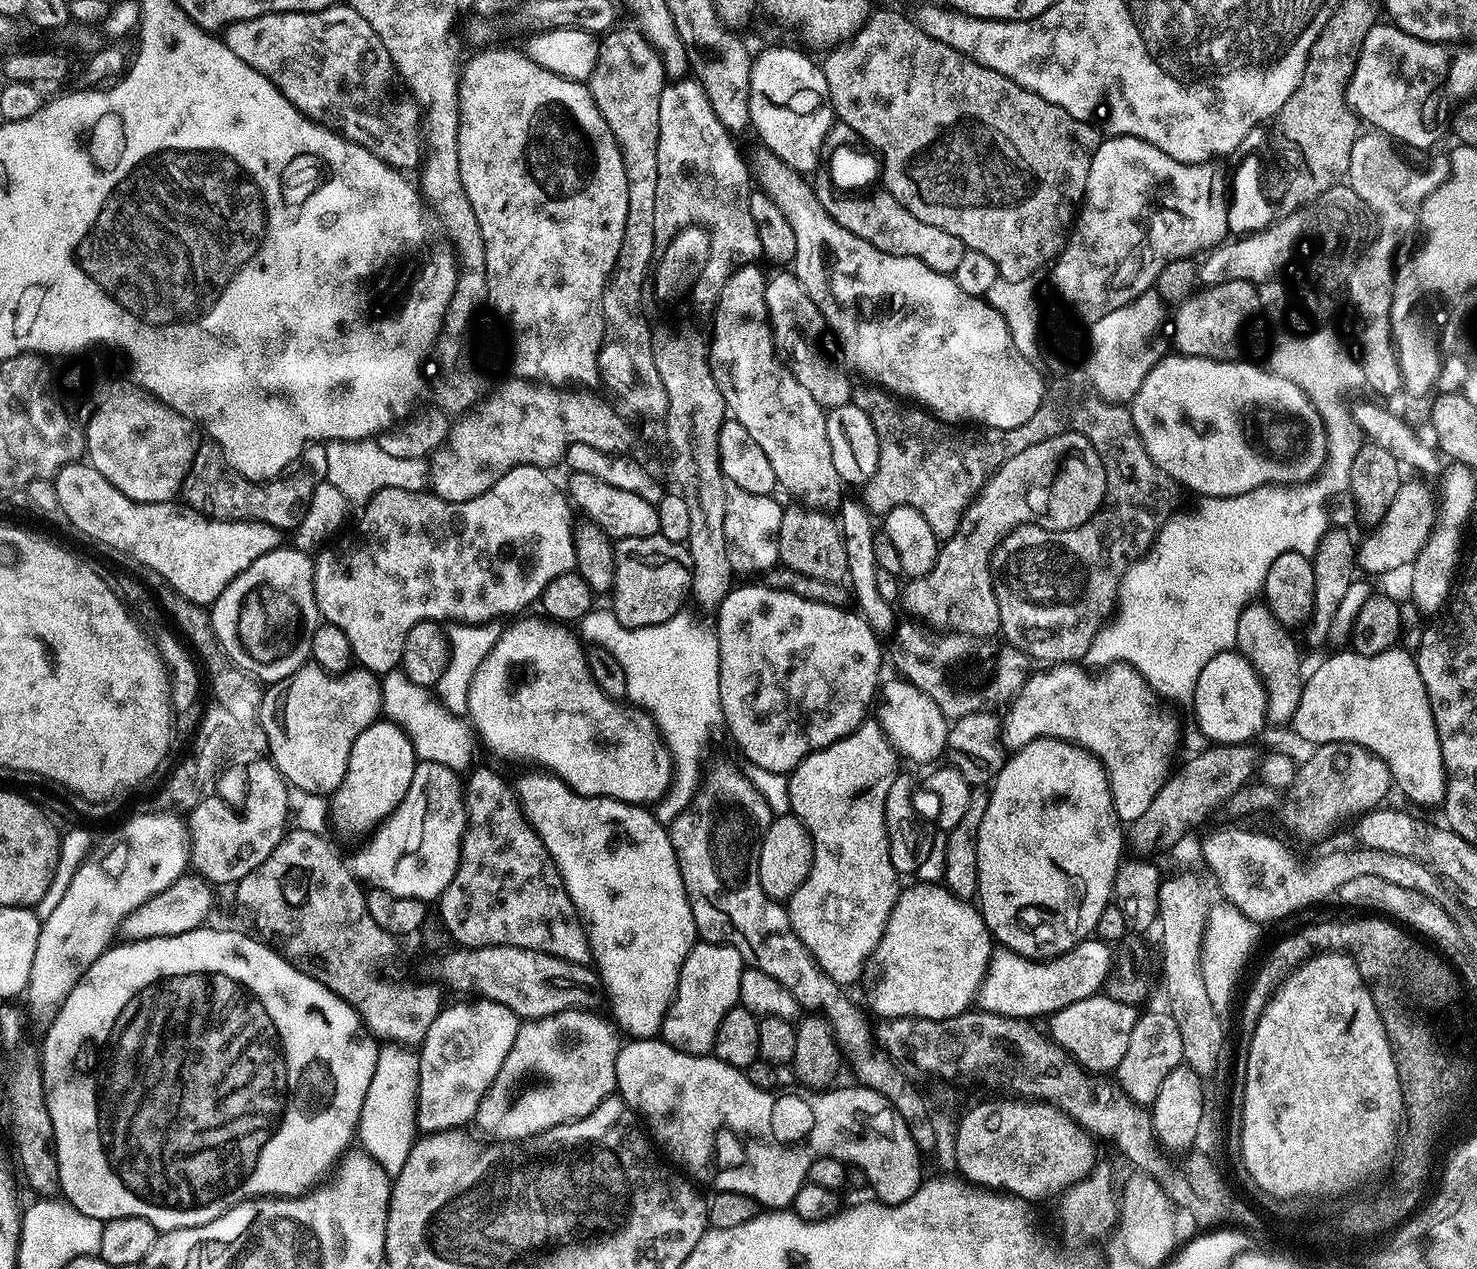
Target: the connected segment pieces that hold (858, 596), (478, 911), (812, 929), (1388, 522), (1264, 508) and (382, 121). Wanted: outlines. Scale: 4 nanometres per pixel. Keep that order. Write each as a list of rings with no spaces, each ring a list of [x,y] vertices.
[[[845,499],[838,509],[838,523],[840,526],[840,537],[844,539],[844,549],[846,550],[846,566],[848,574],[847,583],[850,585],[851,595],[854,597],[855,607],[858,609],[864,621],[870,626],[870,630],[875,632],[877,637],[885,638],[897,631],[896,608],[878,594],[878,568],[874,558],[874,527],[872,528],[873,517],[859,499]]]
[[[478,768],[467,777],[469,780],[466,780],[464,790],[468,829],[464,832],[460,865],[450,886],[446,886],[446,890],[438,897],[438,914],[446,922],[446,930],[450,930],[457,945],[465,948],[518,946],[545,952],[571,964],[587,965],[592,959],[588,934],[575,906],[570,902],[570,894],[556,869],[556,863],[550,858],[542,838],[537,836],[524,816],[524,809],[520,807],[513,785],[507,784],[498,773],[488,768]]]
[[[868,718],[865,719],[864,723],[858,725],[846,738],[842,738],[822,750],[811,752],[788,776],[791,815],[799,816],[800,821],[806,826],[806,830],[812,836],[812,869],[806,878],[806,882],[802,882],[802,886],[798,886],[798,890],[794,890],[794,894],[786,901],[790,926],[794,930],[794,934],[798,934],[802,946],[812,955],[817,966],[827,976],[834,978],[834,982],[845,986],[851,986],[855,980],[857,983],[861,979],[864,972],[864,963],[868,960],[869,954],[874,950],[874,946],[880,941],[890,910],[894,908],[894,902],[902,891],[902,883],[900,884],[901,877],[894,870],[894,866],[890,862],[888,831],[886,830],[886,822],[884,821],[886,794],[890,794],[890,786],[894,786],[898,775],[896,760],[898,761],[898,754],[892,748],[889,740],[885,738],[884,731],[880,729],[879,723],[875,719]]]
[[[1412,482],[1401,483],[1394,502],[1390,502],[1390,510],[1386,510],[1386,518],[1371,529],[1372,532],[1358,544],[1358,564],[1368,572],[1396,572],[1399,568],[1407,569],[1416,559],[1436,517],[1437,507],[1434,505],[1434,492],[1424,484]]]
[[[1335,406],[1332,412],[1328,412],[1330,422],[1326,430],[1336,436],[1336,440],[1348,440],[1348,456],[1340,452],[1340,456],[1332,460],[1332,472],[1328,472],[1324,480],[1313,479],[1291,486],[1264,484],[1237,496],[1205,496],[1199,501],[1197,512],[1177,511],[1168,517],[1165,524],[1159,525],[1156,538],[1147,552],[1133,559],[1120,579],[1114,615],[1100,627],[1094,642],[1090,642],[1090,650],[1086,650],[1084,655],[1083,663],[1089,669],[1128,664],[1136,668],[1161,697],[1169,701],[1188,702],[1193,699],[1203,667],[1215,655],[1235,649],[1238,618],[1242,618],[1244,608],[1263,593],[1266,574],[1270,566],[1274,566],[1274,558],[1287,552],[1300,552],[1310,558],[1330,527],[1330,512],[1326,505],[1330,498],[1348,487],[1348,468],[1354,458],[1352,444],[1356,444],[1359,427],[1352,428],[1355,421],[1350,419],[1337,420],[1336,412],[1340,412],[1340,408]]]
[[[346,2],[317,12],[271,12],[258,18],[238,20],[223,29],[222,39],[246,66],[254,66],[258,74],[270,78],[288,101],[315,124],[339,132],[347,140],[370,150],[370,154],[388,163],[389,168],[415,169],[421,163],[420,108],[416,99],[397,76],[390,54],[386,54],[386,46],[382,46],[382,38],[378,38],[370,22]]]

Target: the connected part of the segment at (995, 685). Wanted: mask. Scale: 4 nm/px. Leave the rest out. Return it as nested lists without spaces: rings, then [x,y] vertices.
[[[903,625],[898,632],[902,650],[900,666],[905,671],[905,679],[934,699],[950,720],[983,711],[996,701],[1009,701],[1027,679],[1027,656],[1009,644],[998,648],[979,637],[959,634],[946,634],[939,637],[940,640],[932,640],[916,630],[915,625],[909,625]]]

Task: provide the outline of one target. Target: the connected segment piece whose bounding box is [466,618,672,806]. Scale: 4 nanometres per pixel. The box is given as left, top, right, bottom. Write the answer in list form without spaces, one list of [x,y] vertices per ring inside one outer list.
[[[539,619],[520,620],[505,627],[473,674],[466,716],[479,743],[504,760],[525,760],[528,766],[556,776],[583,796],[608,796],[628,804],[649,805],[665,791],[672,767],[656,724],[643,711],[623,708],[623,703],[602,694],[588,669],[585,645],[568,629],[571,627]]]

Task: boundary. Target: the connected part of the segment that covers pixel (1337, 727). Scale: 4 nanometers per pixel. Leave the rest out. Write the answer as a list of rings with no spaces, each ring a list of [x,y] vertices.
[[[1400,646],[1376,655],[1362,655],[1348,648],[1335,652],[1338,653],[1324,659],[1305,679],[1298,710],[1290,721],[1291,727],[1294,726],[1295,732],[1311,746],[1345,743],[1367,748],[1390,770],[1393,785],[1398,792],[1400,790],[1410,801],[1418,804],[1441,805],[1447,788],[1447,776],[1429,695],[1426,694],[1413,653]]]

